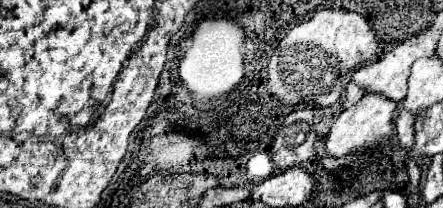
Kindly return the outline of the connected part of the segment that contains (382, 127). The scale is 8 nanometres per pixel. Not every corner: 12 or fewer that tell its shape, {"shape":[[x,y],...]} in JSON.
{"shape":[[364,95],[324,137],[330,157],[392,137],[396,103]]}

